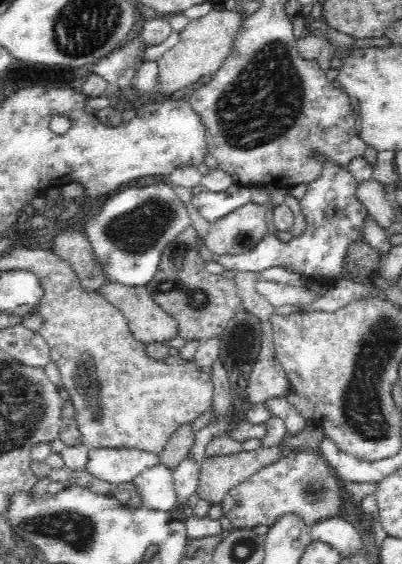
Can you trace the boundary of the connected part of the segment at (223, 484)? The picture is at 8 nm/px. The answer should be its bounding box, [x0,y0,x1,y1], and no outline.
[196,445,284,506]

